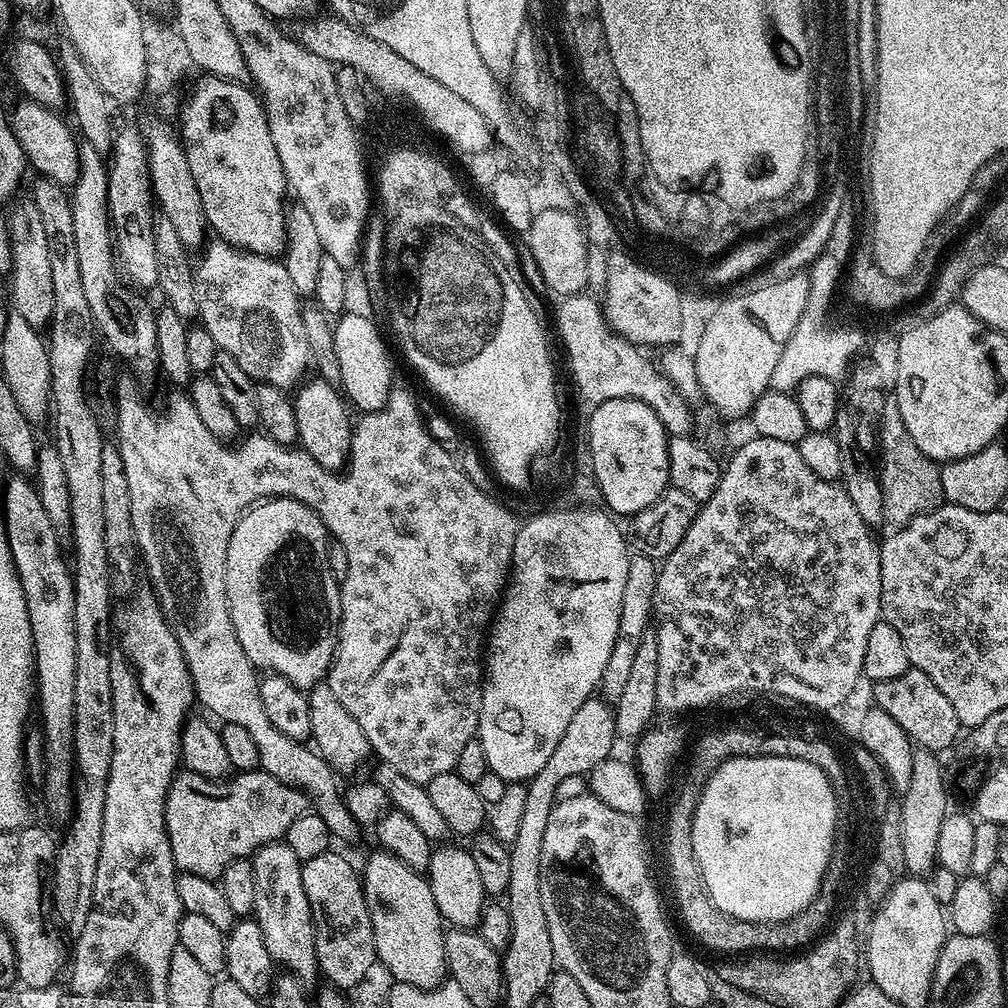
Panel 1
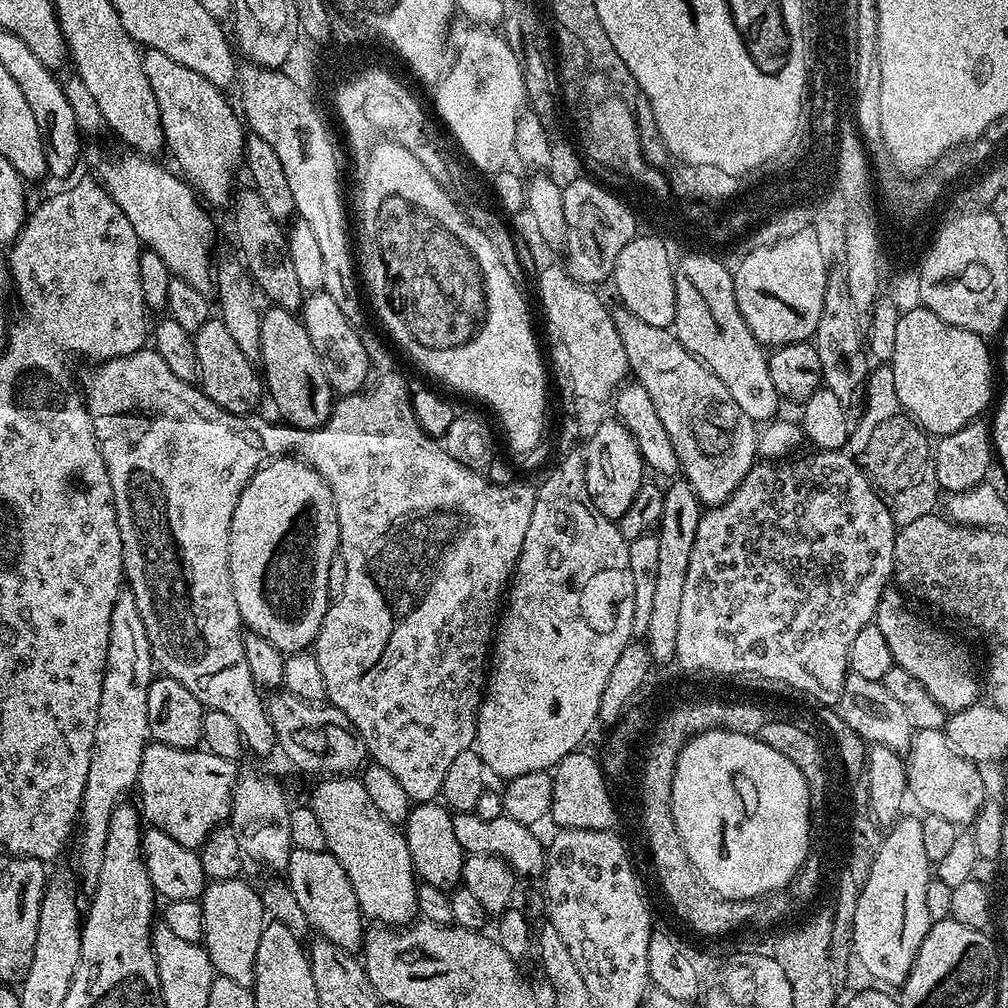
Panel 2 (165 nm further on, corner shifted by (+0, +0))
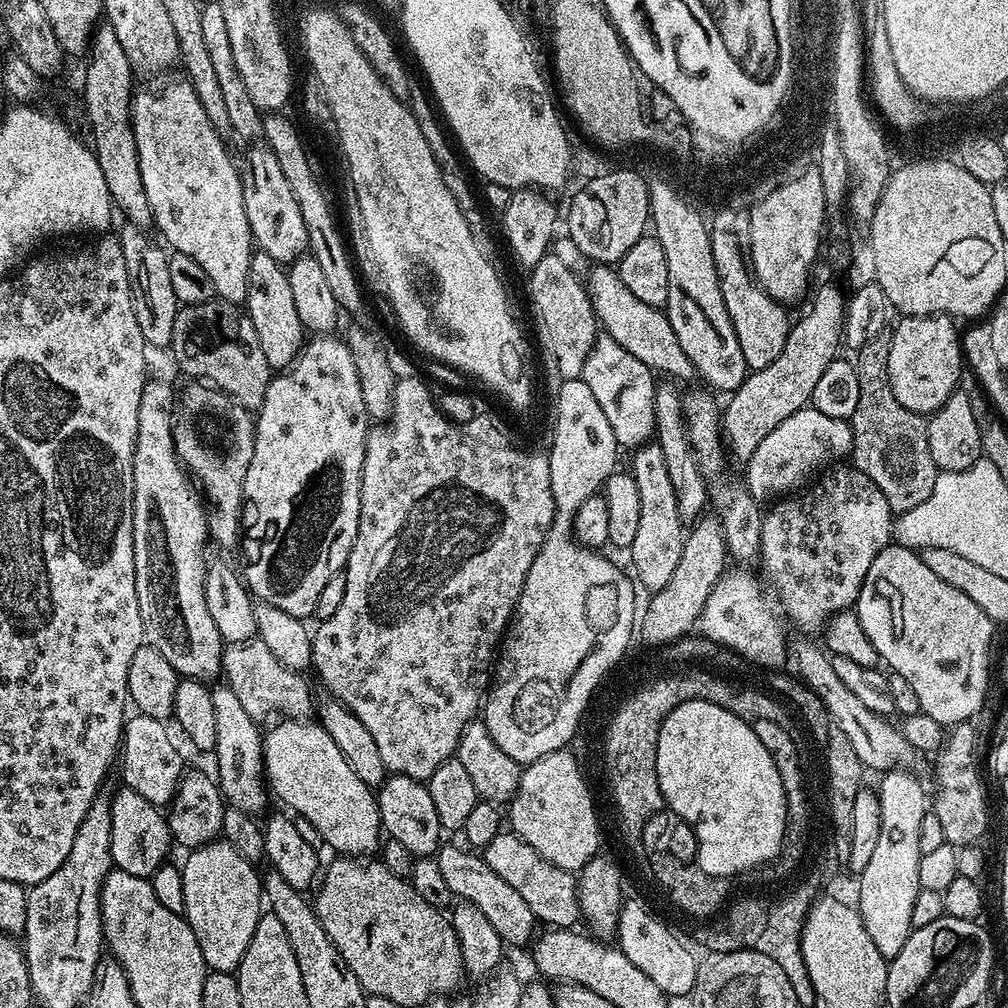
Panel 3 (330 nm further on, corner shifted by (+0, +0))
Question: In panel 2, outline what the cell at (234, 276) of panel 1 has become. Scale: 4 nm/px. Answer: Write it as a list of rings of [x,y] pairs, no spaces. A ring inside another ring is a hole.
[[[134,151],[127,155],[110,153],[97,166],[95,175],[118,202],[122,214],[130,218],[130,226],[134,226],[141,245],[158,254],[173,276],[186,278],[190,286],[198,286],[198,290],[207,293],[214,284],[213,269],[208,269],[208,247],[212,244],[209,209],[198,199],[192,185],[175,171],[167,172],[147,155]]]

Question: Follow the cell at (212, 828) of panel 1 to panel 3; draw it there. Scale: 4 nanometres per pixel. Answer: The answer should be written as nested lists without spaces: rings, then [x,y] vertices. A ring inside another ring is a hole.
[[[139,714],[129,715],[124,722],[124,735],[118,749],[118,772],[120,768],[124,775],[123,787],[134,790],[134,794],[142,794],[146,802],[157,806],[172,803],[172,796],[180,785],[180,777],[186,771],[186,765],[175,742],[168,737],[164,728],[167,728],[165,721]]]

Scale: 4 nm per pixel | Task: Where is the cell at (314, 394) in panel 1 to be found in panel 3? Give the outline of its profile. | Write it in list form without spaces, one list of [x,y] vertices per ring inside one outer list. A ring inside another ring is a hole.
[[[259,250],[253,251],[250,262],[246,311],[252,319],[268,365],[274,370],[289,368],[306,343],[306,330],[302,326],[302,318],[298,318],[298,309],[294,307],[294,294],[290,291],[285,265],[274,262],[270,254]]]

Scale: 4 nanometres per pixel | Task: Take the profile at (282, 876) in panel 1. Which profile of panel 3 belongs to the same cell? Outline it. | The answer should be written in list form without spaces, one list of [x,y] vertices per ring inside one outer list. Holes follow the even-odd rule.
[[[226,684],[212,688],[214,712],[217,715],[216,781],[225,801],[240,811],[256,814],[266,802],[266,782],[264,770],[264,741],[257,721],[243,709],[242,702]]]

